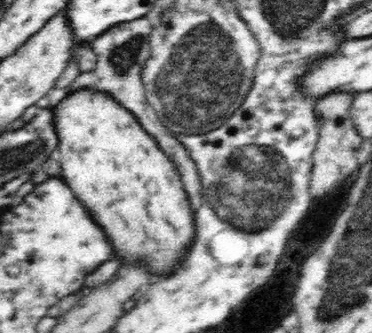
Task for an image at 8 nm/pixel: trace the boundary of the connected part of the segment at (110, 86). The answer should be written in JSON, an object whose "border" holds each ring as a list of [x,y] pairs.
{"border":[[[143,16],[131,20],[129,23],[123,22],[114,25],[113,27],[107,29],[106,32],[103,32],[100,36],[95,37],[94,40],[89,42],[90,49],[96,54],[97,57],[95,69],[89,73],[79,73],[77,79],[75,79],[75,82],[64,90],[66,95],[69,95],[69,93],[75,93],[75,91],[79,91],[79,89],[93,89],[94,91],[101,91],[102,93],[107,93],[108,95],[113,96],[119,104],[123,105],[123,108],[127,108],[128,111],[131,111],[133,116],[139,121],[139,124],[147,130],[147,134],[153,136],[155,140],[157,140],[157,143],[163,150],[163,153],[166,153],[167,157],[170,157],[171,161],[174,162],[195,215],[195,209],[202,206],[202,184],[196,163],[190,158],[190,155],[188,154],[187,149],[184,148],[184,145],[173,134],[171,134],[169,130],[161,125],[154,109],[147,101],[144,91],[142,70],[143,65],[147,62],[147,59],[151,54],[148,36],[151,33],[151,30],[151,21],[146,16]]]}

